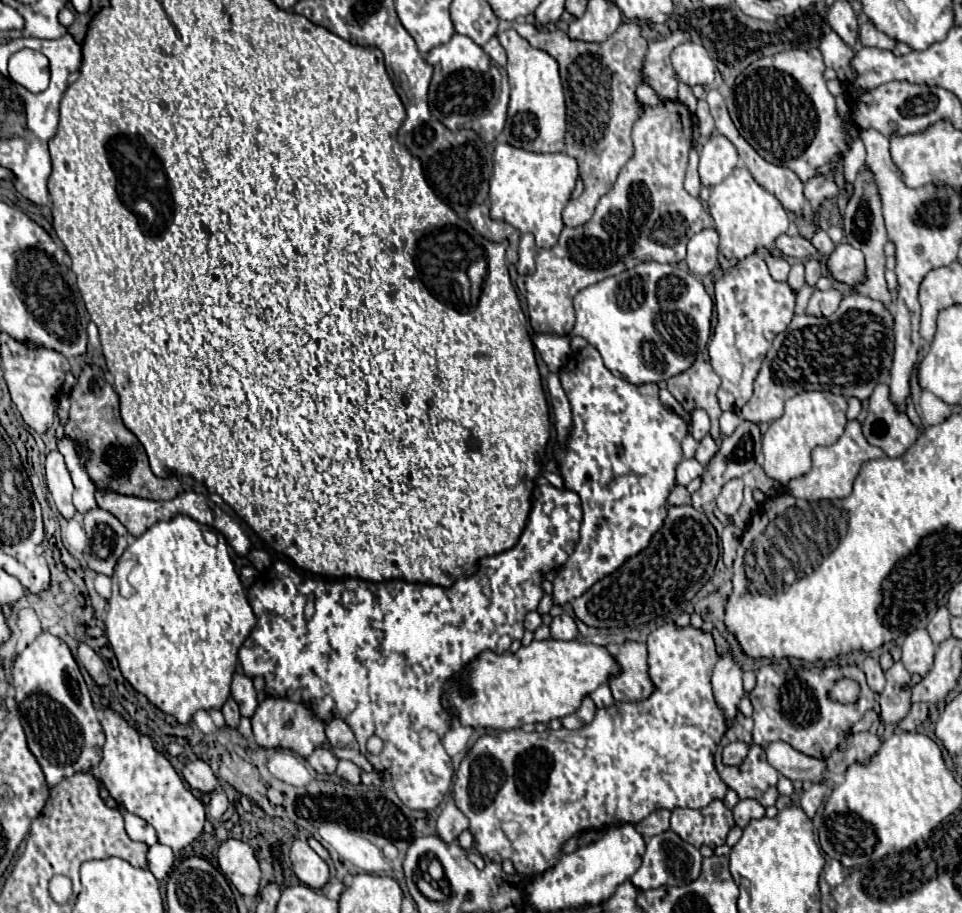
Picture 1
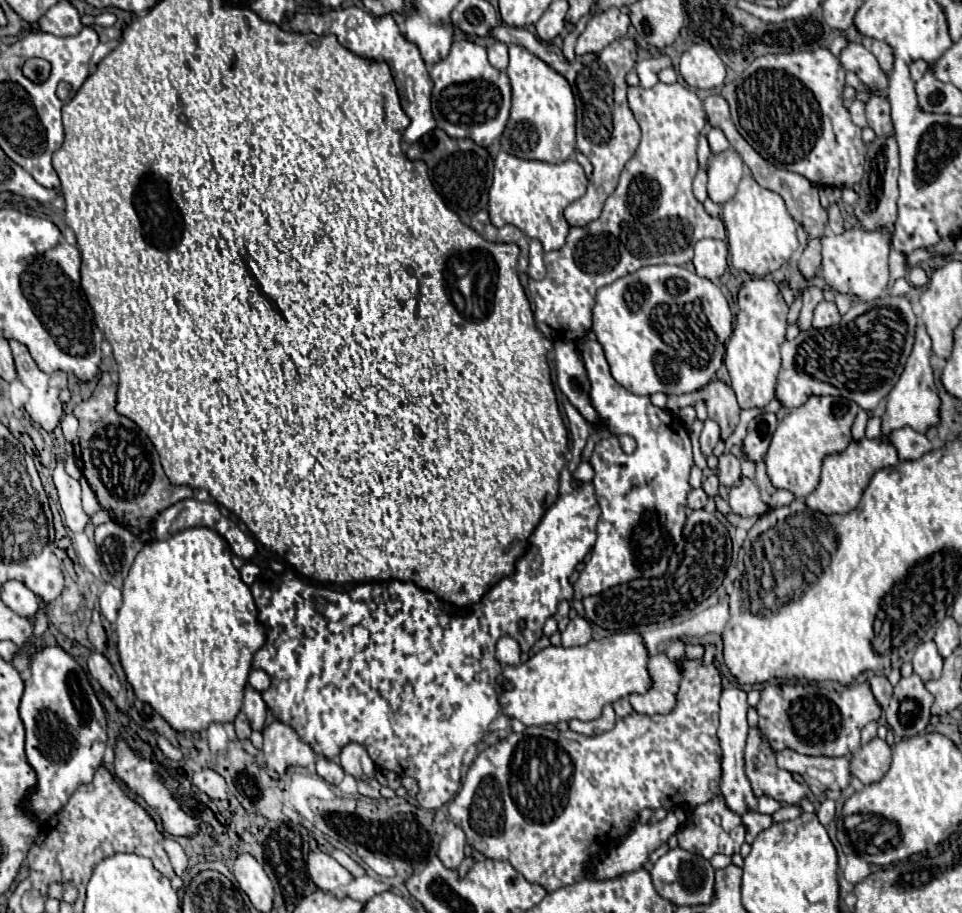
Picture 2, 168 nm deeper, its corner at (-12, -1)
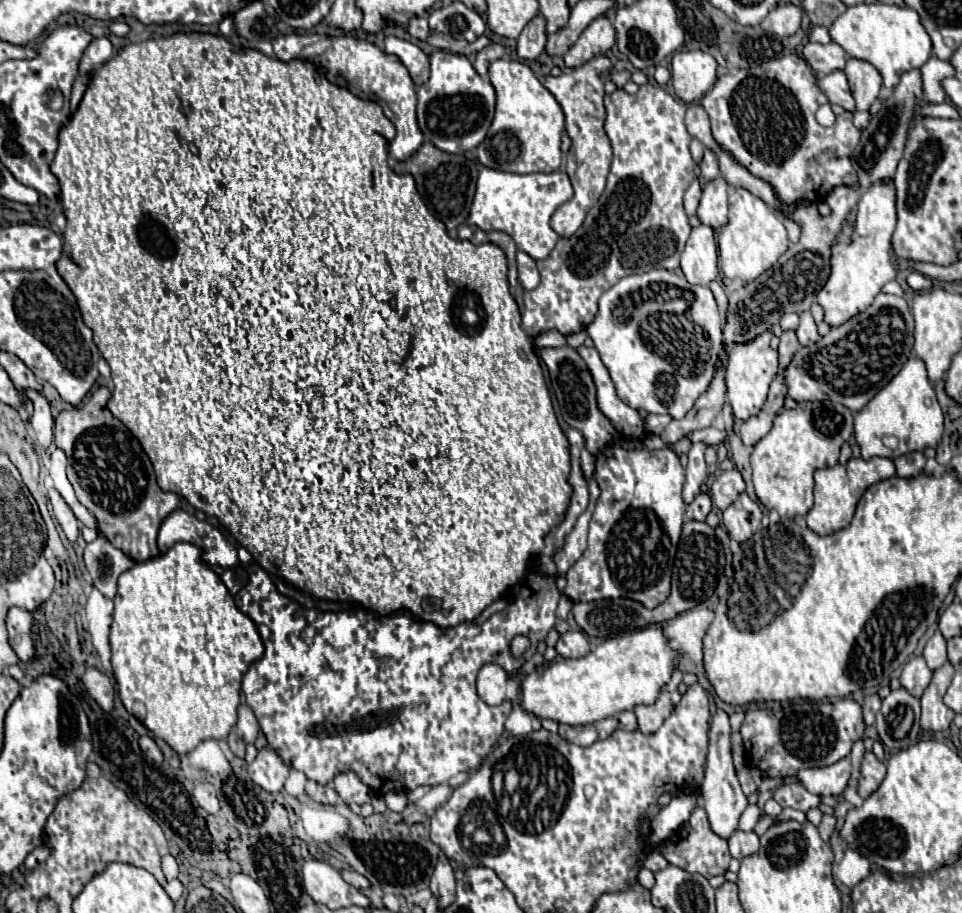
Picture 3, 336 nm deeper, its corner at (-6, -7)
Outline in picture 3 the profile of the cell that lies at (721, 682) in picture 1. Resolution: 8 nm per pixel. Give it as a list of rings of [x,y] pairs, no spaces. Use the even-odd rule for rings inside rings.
[[[717,711],[711,721],[709,753],[705,763],[705,779],[701,785],[701,795],[703,795],[703,809],[707,811],[711,831],[719,835],[721,839],[729,839],[733,831],[737,831],[737,821],[747,807],[747,797],[741,791],[737,775],[735,775],[735,767],[731,759],[731,727],[729,727],[729,717],[725,711]]]

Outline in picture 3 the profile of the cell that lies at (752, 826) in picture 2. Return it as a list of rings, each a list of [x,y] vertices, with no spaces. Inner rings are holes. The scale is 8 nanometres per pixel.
[[[735,831],[735,835],[731,835],[731,839],[729,839],[729,853],[731,853],[731,857],[735,857],[739,861],[757,853],[757,849],[759,849],[759,837],[753,831],[749,831],[749,833]]]

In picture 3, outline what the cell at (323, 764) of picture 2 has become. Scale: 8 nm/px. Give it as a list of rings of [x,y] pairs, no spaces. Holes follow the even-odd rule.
[[[307,781],[305,793],[307,793],[313,801],[323,803],[323,805],[335,805],[335,803],[339,801],[339,795],[335,795],[335,789],[331,789],[329,785],[317,785],[317,783]]]

